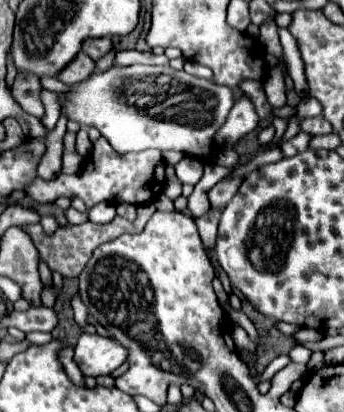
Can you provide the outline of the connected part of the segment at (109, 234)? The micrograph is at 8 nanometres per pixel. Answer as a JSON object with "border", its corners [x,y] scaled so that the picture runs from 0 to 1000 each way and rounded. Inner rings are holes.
{"border":[[[433,490],[433,495],[404,495],[398,500],[398,529],[387,539],[375,539],[375,534],[363,534],[352,524],[334,524],[317,544],[299,544],[299,549],[270,544],[270,539],[241,539],[241,544],[224,544],[224,549],[172,549],[154,568],[131,568],[119,544],[78,544],[78,549],[61,549],[61,553],[73,553],[73,563],[84,563],[96,592],[102,592],[102,602],[113,612],[113,631],[131,636],[148,660],[172,660],[189,675],[218,675],[247,650],[247,641],[265,626],[265,612],[288,592],[334,583],[340,573],[352,573],[363,563],[375,563],[375,568],[410,563],[416,549],[427,544],[427,534],[445,524],[445,515],[451,515],[451,495]]]}

